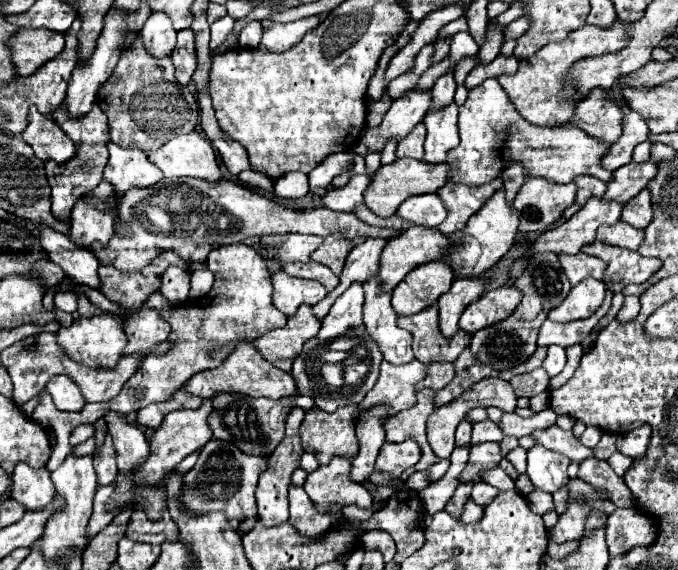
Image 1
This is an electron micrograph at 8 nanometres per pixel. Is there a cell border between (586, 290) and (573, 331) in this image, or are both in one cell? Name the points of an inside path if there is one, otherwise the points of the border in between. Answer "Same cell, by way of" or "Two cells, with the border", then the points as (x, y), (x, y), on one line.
Two cells, with the border (547, 319), (552, 322), (566, 323), (593, 316), (603, 304), (607, 288)

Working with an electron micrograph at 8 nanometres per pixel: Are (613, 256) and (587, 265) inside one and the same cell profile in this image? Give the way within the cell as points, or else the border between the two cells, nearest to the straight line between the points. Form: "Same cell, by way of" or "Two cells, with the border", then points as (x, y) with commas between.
Two cells, with the border (581, 251), (585, 252), (586, 254), (595, 256), (596, 258), (603, 260), (607, 264), (603, 280)

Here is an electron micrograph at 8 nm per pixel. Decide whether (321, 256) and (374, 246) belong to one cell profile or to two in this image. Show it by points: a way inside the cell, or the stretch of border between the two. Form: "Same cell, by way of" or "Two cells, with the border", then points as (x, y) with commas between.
Two cells, with the border (339, 275), (344, 269), (344, 264), (350, 250), (354, 246), (361, 244), (364, 238)

